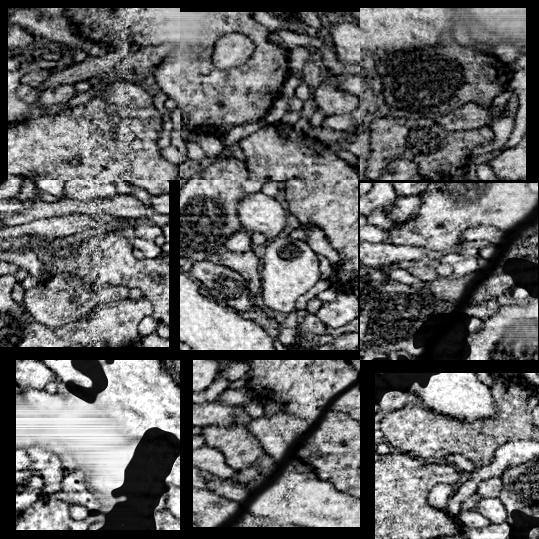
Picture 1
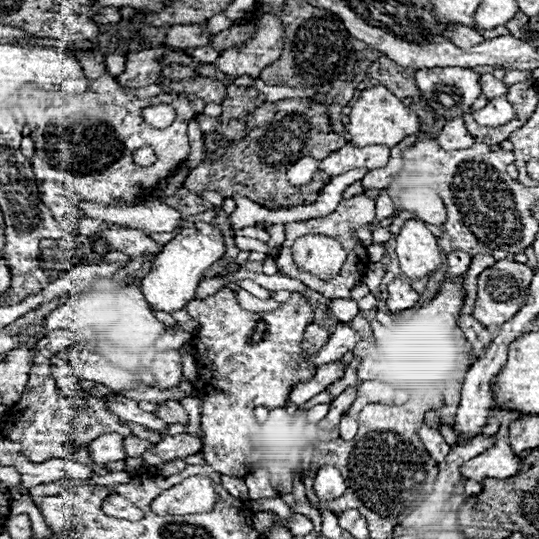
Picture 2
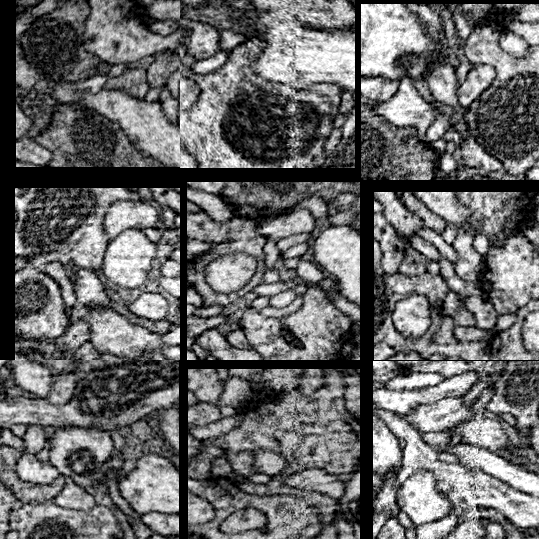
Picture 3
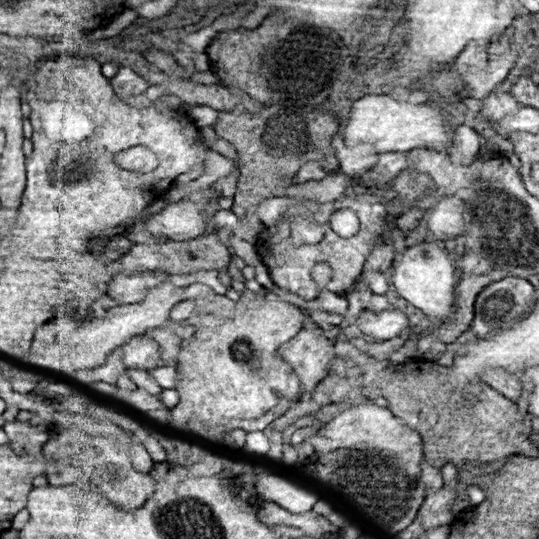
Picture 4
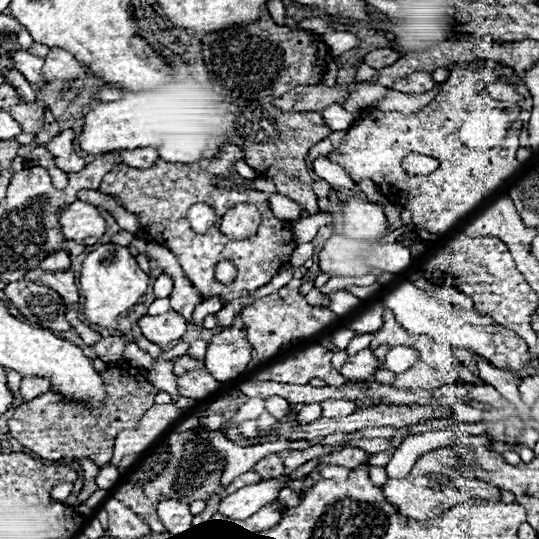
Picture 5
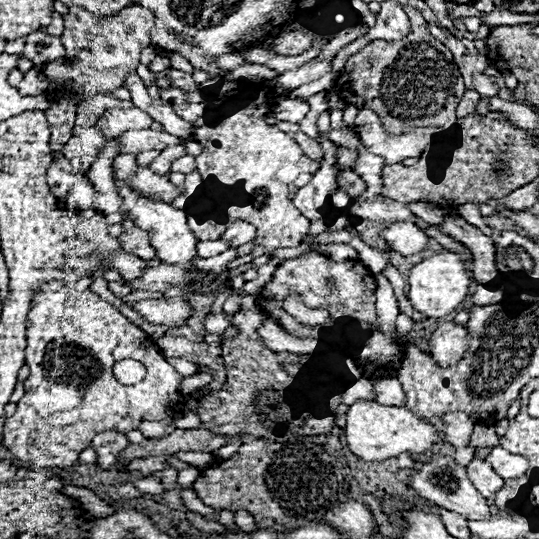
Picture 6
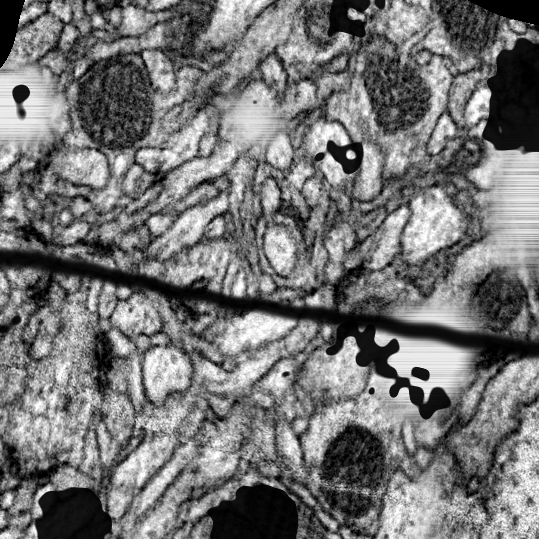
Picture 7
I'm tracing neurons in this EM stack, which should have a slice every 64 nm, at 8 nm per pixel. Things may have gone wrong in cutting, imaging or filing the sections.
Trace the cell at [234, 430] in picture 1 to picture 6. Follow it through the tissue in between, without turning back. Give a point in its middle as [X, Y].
[132, 240]

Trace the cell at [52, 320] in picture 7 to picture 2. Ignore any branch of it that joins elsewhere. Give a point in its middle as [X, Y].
[134, 446]

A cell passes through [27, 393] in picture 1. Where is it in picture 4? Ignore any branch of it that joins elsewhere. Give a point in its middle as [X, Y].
[477, 84]

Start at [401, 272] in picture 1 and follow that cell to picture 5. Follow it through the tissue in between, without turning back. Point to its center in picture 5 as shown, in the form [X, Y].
[239, 460]

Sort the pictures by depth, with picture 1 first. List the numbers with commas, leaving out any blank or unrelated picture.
1, 5, 4, 6, 2, 3, 7

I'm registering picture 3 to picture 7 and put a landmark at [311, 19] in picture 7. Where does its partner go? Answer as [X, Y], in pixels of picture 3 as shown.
[22, 310]

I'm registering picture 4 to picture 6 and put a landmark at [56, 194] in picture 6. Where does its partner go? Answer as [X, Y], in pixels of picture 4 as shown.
[43, 332]

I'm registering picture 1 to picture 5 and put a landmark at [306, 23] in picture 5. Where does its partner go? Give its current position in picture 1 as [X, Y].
[485, 42]

